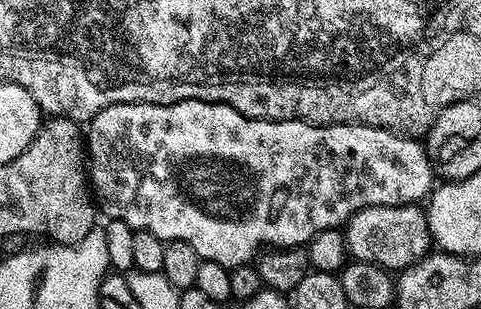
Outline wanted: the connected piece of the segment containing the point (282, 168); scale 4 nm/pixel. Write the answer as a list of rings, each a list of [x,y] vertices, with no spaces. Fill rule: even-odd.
[[[185,99],[179,103],[113,103],[104,109],[100,109],[100,113],[96,113],[91,117],[88,126],[84,131],[84,150],[88,156],[88,182],[93,198],[96,200],[97,206],[106,214],[107,220],[119,219],[124,221],[129,227],[135,231],[151,231],[156,233],[156,237],[160,237],[163,241],[175,239],[176,241],[188,241],[188,245],[192,245],[192,249],[196,249],[199,257],[208,261],[216,261],[216,265],[224,265],[228,268],[247,266],[263,250],[264,244],[267,248],[272,247],[297,247],[299,245],[309,244],[312,237],[316,237],[316,233],[320,233],[329,227],[341,228],[347,223],[357,211],[365,207],[379,207],[380,205],[392,205],[399,207],[405,203],[418,203],[425,200],[431,194],[432,188],[436,183],[436,172],[433,162],[428,157],[425,146],[417,138],[409,135],[398,135],[395,131],[385,131],[379,127],[369,127],[363,123],[327,123],[325,125],[315,125],[306,122],[304,119],[249,119],[241,115],[236,109],[232,109],[226,103],[208,103],[205,99]]]

